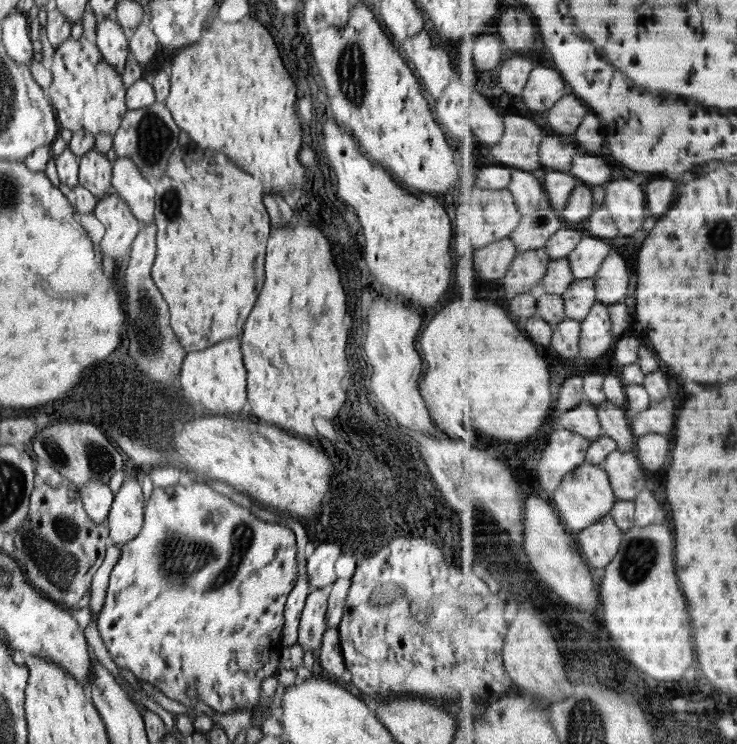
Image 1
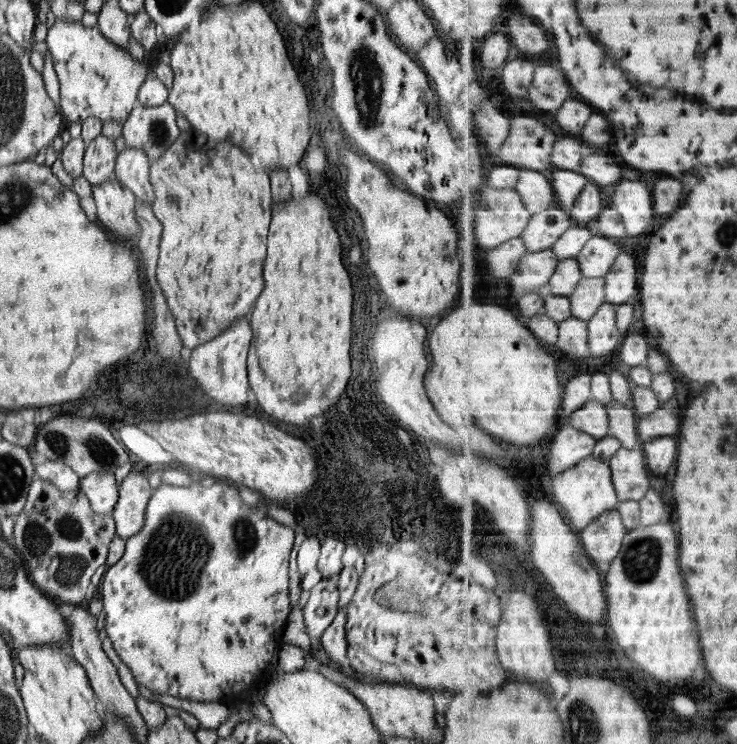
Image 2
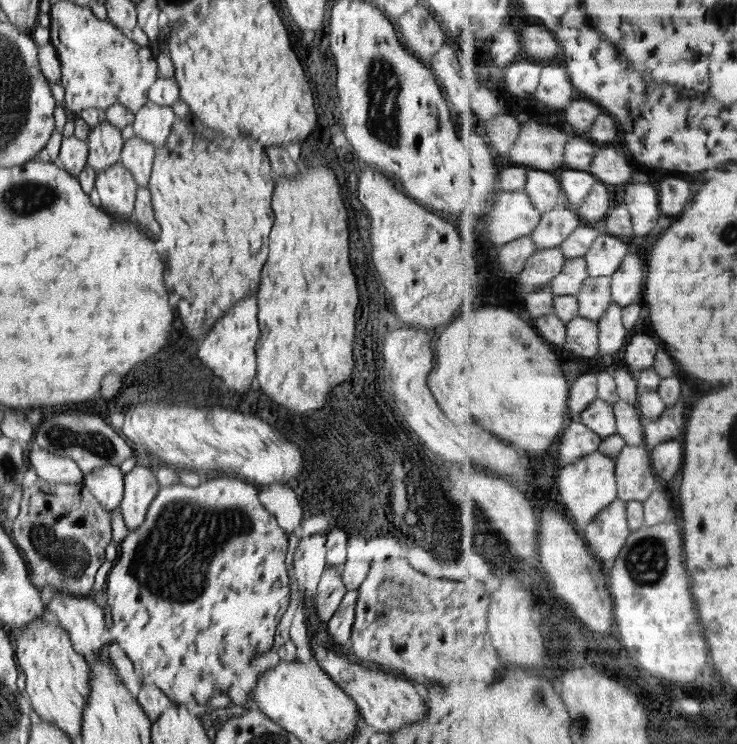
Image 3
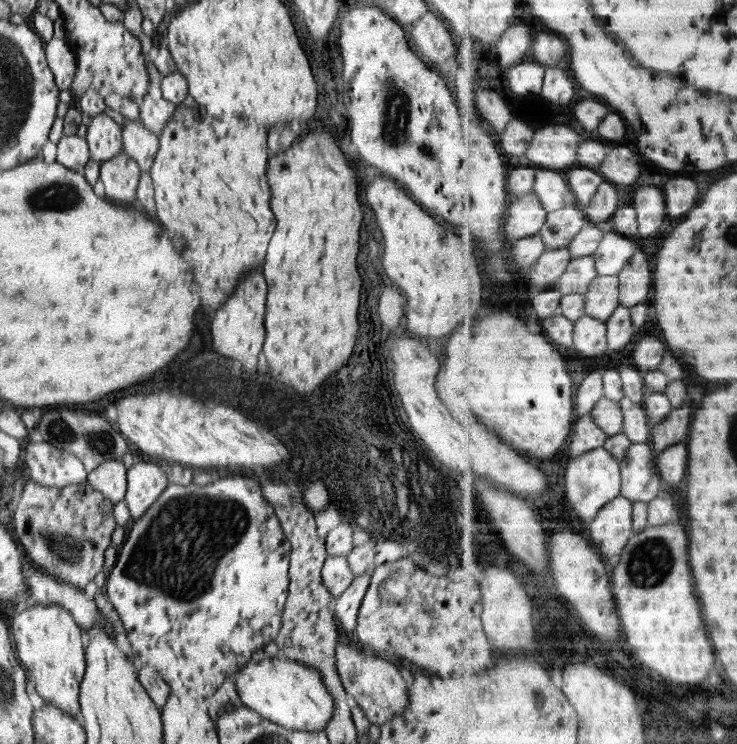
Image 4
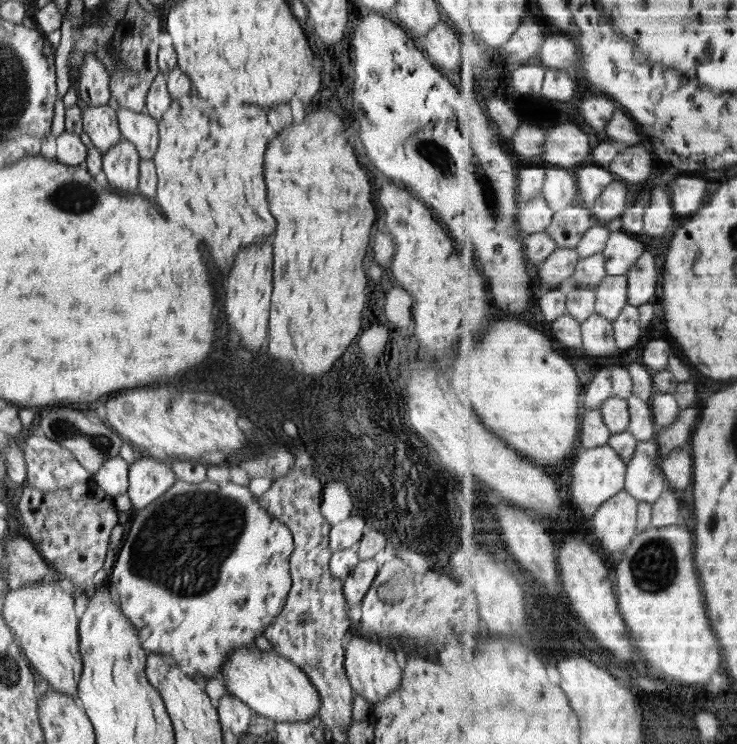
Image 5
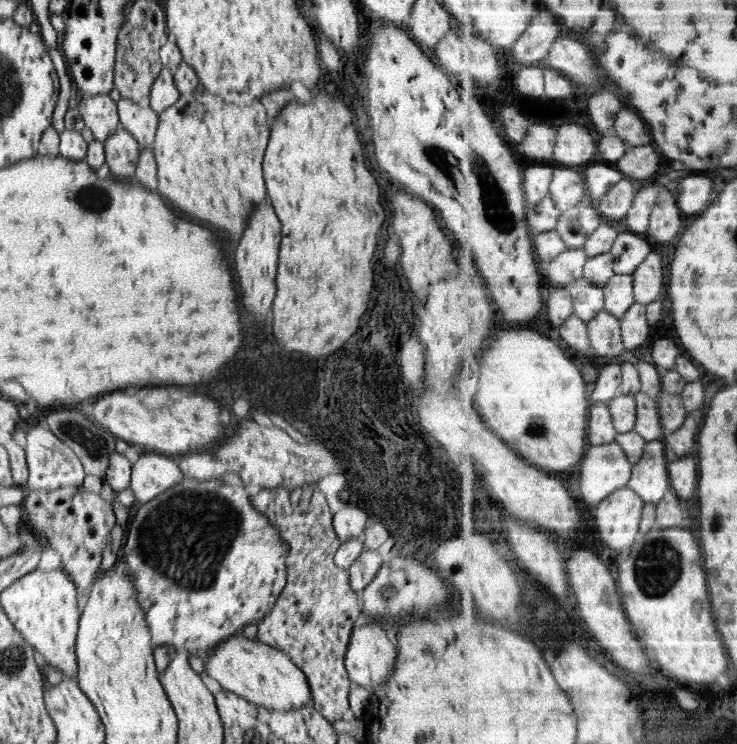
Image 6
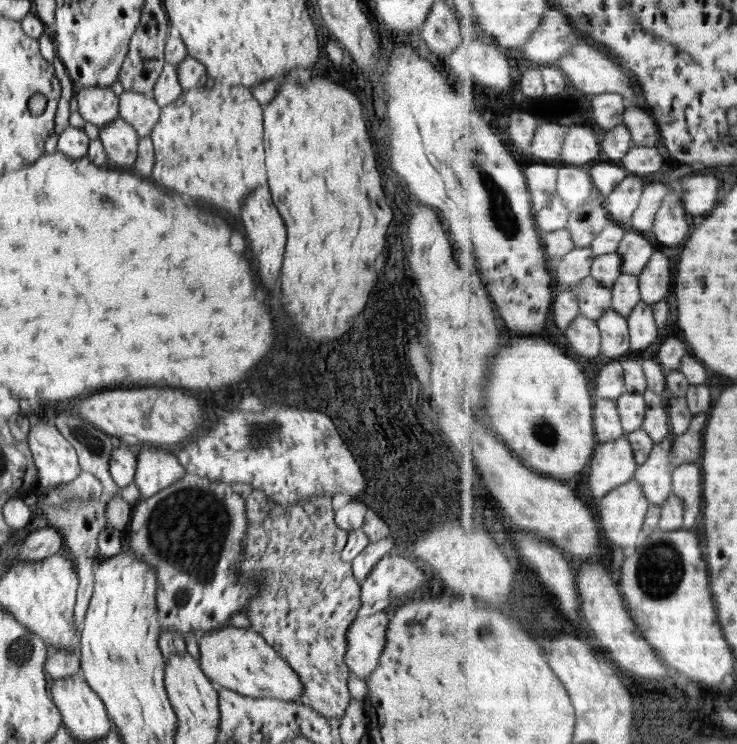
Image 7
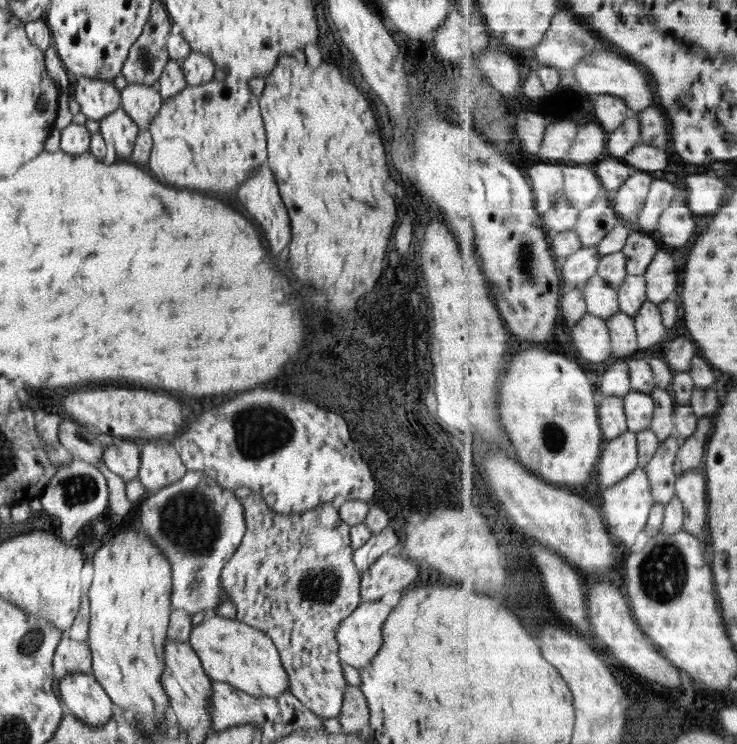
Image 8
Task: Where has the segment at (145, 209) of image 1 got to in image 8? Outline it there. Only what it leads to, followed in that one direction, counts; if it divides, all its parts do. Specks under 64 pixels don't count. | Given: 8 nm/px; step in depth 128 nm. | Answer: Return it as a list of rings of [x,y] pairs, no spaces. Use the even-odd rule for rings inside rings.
[[[133,84],[121,90],[121,108],[139,128],[149,130],[152,119],[160,110],[163,98],[157,87]]]

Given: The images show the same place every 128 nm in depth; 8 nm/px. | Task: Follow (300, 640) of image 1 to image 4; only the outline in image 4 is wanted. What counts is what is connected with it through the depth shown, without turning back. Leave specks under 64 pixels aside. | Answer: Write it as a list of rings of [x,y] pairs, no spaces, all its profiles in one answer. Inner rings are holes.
[[[347,555],[327,556],[321,570],[324,586],[333,594],[333,602],[348,588],[353,581]]]

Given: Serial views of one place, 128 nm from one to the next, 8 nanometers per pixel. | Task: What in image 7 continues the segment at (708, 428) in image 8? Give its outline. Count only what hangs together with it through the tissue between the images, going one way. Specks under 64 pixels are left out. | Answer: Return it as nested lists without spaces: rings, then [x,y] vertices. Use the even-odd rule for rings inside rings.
[[[702,412],[694,419],[690,432],[676,436],[675,466],[682,466],[687,462],[698,462],[705,456],[707,430],[711,419],[711,412]]]

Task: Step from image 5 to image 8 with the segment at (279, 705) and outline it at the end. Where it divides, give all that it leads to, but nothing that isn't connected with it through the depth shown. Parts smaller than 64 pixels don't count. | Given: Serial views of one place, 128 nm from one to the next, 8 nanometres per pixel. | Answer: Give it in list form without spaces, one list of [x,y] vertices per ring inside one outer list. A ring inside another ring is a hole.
[[[216,615],[191,629],[188,643],[201,660],[212,681],[227,682],[252,696],[275,697],[289,690],[289,680],[273,640],[261,630],[239,621]]]

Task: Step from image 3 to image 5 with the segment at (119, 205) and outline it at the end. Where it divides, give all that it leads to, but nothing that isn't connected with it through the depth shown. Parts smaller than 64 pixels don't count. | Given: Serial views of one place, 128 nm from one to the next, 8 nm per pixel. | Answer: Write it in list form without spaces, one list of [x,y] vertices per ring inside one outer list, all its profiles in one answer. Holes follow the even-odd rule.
[[[122,137],[120,142],[103,154],[102,170],[115,192],[136,193],[139,183],[139,159],[136,147]]]

